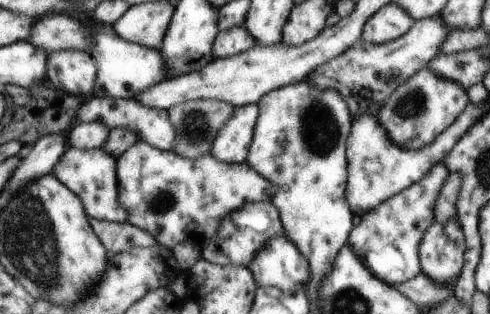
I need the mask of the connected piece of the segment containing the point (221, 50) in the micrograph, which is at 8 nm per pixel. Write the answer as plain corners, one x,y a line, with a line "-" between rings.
244,25
219,31
213,43
214,58
229,58
254,47
257,41
250,35

